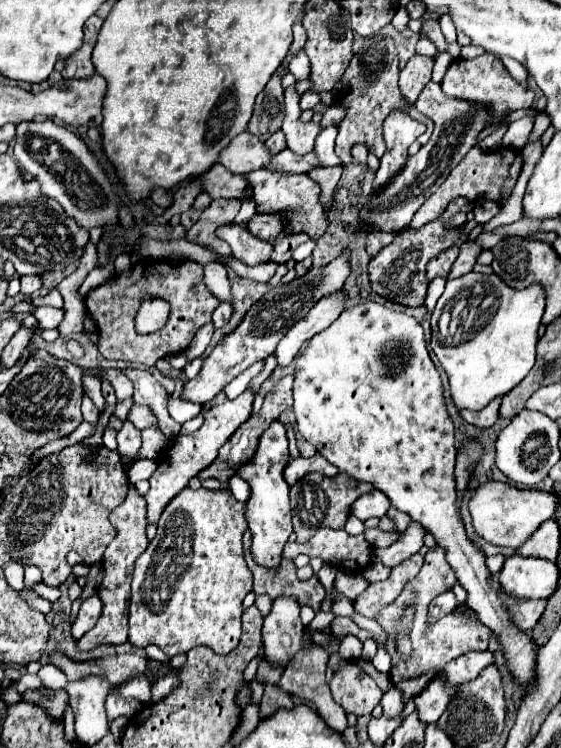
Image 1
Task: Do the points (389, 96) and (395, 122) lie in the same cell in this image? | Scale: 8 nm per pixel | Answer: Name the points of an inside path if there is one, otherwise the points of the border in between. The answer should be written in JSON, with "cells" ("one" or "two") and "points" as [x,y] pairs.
{"cells":"two","points":[[386,148],[382,127],[385,118],[390,114],[391,110],[403,108],[414,120],[422,121],[423,124]]}

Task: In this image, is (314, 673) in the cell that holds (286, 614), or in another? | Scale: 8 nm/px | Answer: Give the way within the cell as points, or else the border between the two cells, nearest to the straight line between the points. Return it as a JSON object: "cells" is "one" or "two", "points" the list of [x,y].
{"cells":"two","points":[[285,667],[295,657],[295,654],[297,654],[299,650],[302,650],[302,647],[304,647],[304,639],[302,639],[304,627]]}

